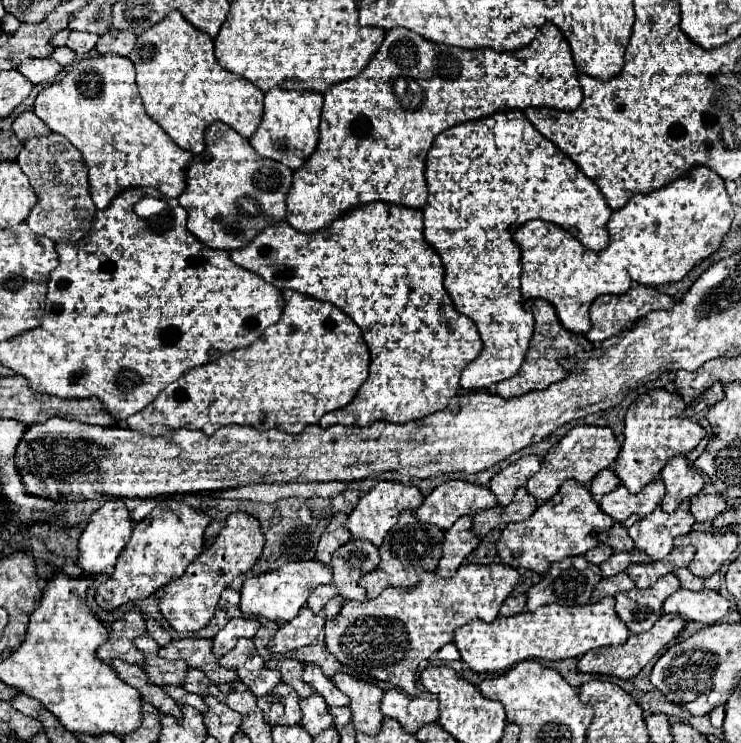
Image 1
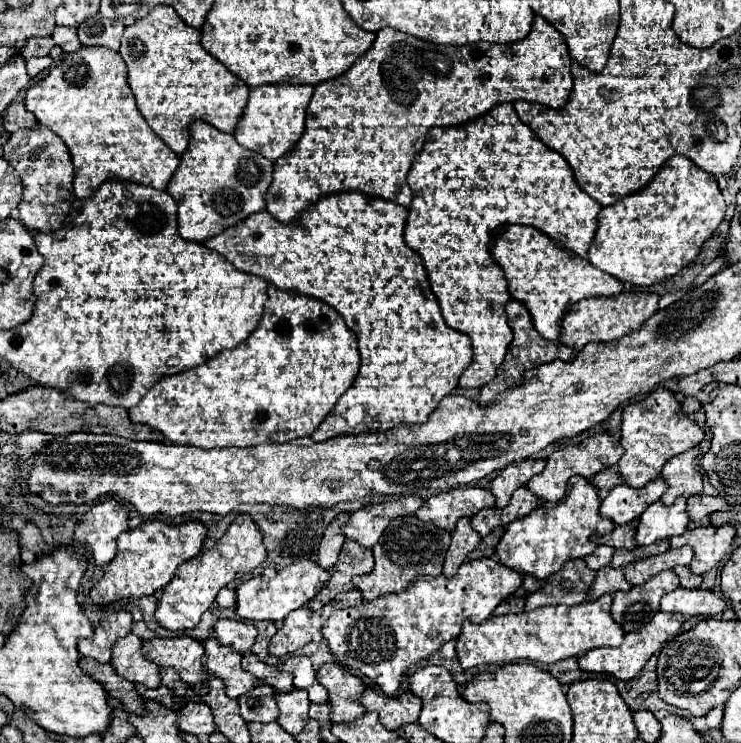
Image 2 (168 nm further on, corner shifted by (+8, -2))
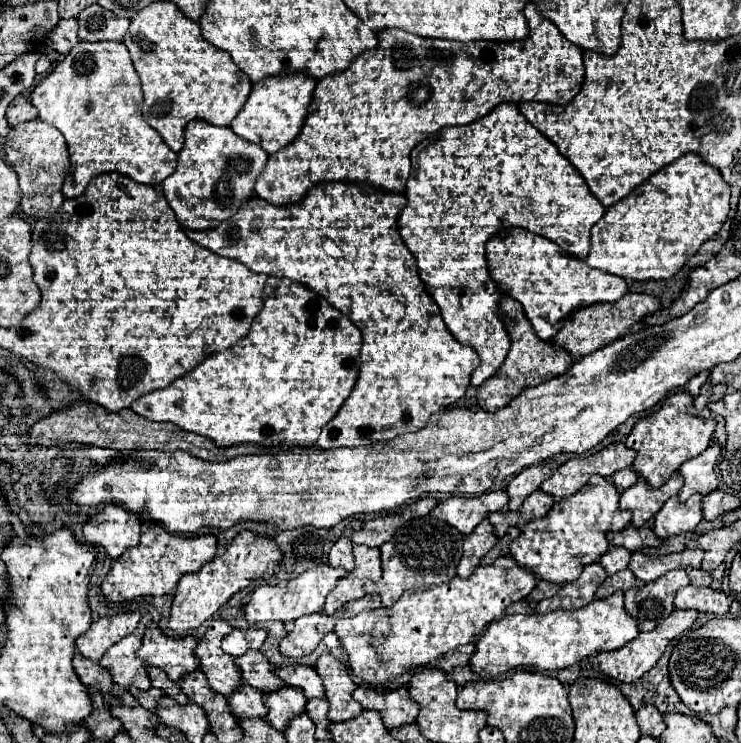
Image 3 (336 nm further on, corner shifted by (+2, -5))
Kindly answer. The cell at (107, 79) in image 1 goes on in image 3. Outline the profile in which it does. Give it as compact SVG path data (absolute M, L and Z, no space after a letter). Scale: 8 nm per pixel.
M80 41L74 45L74 49L56 65L52 73L48 73L46 79L42 79L32 95L30 103L38 109L40 119L46 123L52 123L68 141L68 153L72 161L72 171L64 183L64 195L66 197L80 197L88 183L102 175L102 173L120 173L136 183L144 185L162 185L166 177L170 177L178 167L178 155L162 141L156 129L152 129L140 113L142 105L142 89L138 73L132 65L130 53L124 43L86 43Z

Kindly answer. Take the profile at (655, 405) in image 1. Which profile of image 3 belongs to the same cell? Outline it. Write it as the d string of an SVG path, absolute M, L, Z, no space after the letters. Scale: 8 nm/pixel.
M676 391L664 399L664 403L650 415L638 419L638 423L632 427L626 447L636 451L636 459L632 463L632 469L642 477L650 487L660 487L664 481L672 477L672 473L678 471L678 467L698 457L708 445L710 437L714 433L716 421L702 419L688 413L688 407L692 405L692 397L686 391Z

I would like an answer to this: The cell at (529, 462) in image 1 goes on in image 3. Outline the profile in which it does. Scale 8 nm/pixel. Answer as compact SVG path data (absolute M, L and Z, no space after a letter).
M552 463L552 467L534 465L534 467L522 469L522 471L508 483L508 487L506 487L506 493L508 493L508 497L510 497L508 509L510 509L510 511L516 511L516 509L524 503L524 499L526 499L530 493L534 493L534 491L540 487L540 483L554 473L556 467L558 467L558 465Z

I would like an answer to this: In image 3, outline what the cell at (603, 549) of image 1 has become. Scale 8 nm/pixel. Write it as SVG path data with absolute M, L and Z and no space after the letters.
M612 547L612 549L600 559L600 565L604 567L604 571L606 571L608 575L626 569L628 563L630 563L630 551L624 549L624 547Z

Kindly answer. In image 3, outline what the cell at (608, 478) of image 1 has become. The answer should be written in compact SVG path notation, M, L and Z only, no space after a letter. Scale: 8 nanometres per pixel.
M632 467L620 469L620 471L616 471L616 473L612 475L612 483L614 483L614 487L616 487L620 493L622 493L624 489L632 487L636 481L638 481L638 475L634 473L634 469L632 469Z

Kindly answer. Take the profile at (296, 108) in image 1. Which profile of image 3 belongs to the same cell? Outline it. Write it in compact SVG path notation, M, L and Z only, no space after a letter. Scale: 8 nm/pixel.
M304 73L262 79L252 85L250 97L232 121L230 129L246 141L260 145L268 155L274 155L298 137L308 115L308 105L314 99L314 87L316 81L312 77L306 77Z

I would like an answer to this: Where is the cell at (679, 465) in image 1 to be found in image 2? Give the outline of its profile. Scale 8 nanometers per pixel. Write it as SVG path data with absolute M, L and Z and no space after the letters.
M690 448L666 462L662 470L662 478L668 482L668 490L662 494L666 506L670 506L678 496L690 498L702 492L704 474L698 470L698 454L700 448Z

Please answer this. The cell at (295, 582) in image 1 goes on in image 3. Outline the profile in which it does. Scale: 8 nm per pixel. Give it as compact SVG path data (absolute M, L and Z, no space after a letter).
M318 565L312 567L308 571L304 571L302 575L298 575L296 579L290 579L286 585L260 585L252 591L250 601L244 609L246 619L250 625L258 625L264 621L296 621L298 617L306 615L306 613L318 613L324 607L324 599L326 595L336 587L336 581L340 577L346 575L346 569L342 567L332 567L332 565Z

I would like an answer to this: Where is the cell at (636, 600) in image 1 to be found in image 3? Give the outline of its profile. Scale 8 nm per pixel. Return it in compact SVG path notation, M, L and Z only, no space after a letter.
M684 569L670 571L654 583L646 583L640 589L628 589L624 593L624 609L638 623L640 631L652 631L668 613L672 613L676 591L688 583Z

